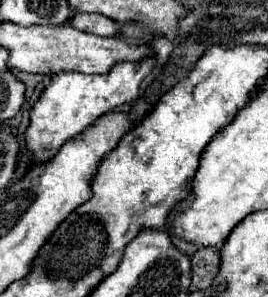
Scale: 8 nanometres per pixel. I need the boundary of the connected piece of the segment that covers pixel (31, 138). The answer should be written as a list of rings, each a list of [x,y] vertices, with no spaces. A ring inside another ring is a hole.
[[[154,55],[140,59],[138,63],[116,63],[104,75],[84,75],[84,73],[58,73],[52,83],[44,89],[42,97],[30,111],[30,127],[26,131],[26,147],[34,157],[34,163],[52,159],[58,147],[78,135],[84,127],[92,125],[100,115],[130,105],[138,93],[144,77],[154,69]]]

